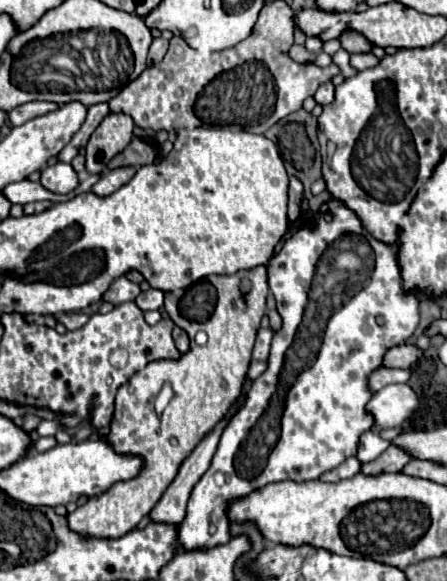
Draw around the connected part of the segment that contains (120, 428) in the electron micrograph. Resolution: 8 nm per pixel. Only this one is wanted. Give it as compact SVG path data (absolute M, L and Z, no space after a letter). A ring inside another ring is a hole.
M263 265L249 271L237 271L233 275L219 275L213 283L211 279L205 279L189 289L165 293L165 311L177 327L187 331L191 349L177 361L149 363L145 371L135 373L117 391L111 433L107 437L117 453L141 455L145 461L143 471L131 481L115 483L109 491L91 497L83 507L69 513L67 521L71 531L81 537L119 539L135 529L137 523L153 509L167 485L175 479L183 459L223 419L233 401L241 395L259 321L265 313L267 293L269 285ZM243 279L249 279L251 283L247 293L239 289ZM199 331L207 333L205 345L195 343L195 335ZM163 383L173 387L175 397L163 413L157 413L153 403Z

